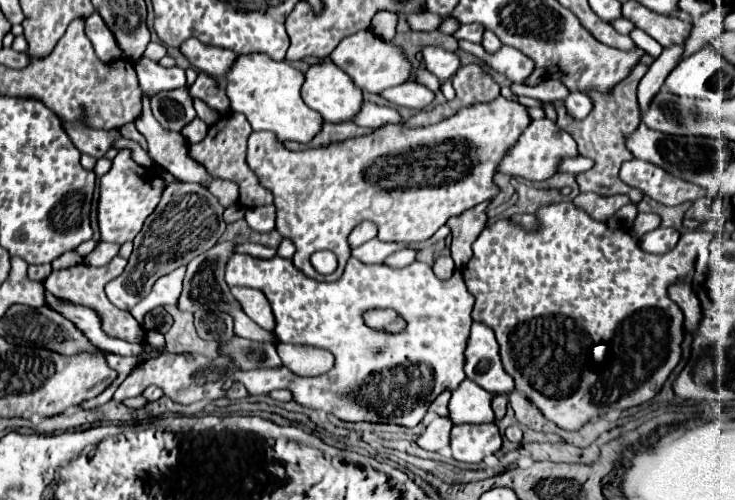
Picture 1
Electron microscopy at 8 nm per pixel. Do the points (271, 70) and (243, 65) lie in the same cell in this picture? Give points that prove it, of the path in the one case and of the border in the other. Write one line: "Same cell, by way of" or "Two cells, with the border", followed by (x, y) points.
Same cell, by way of (257, 73)

